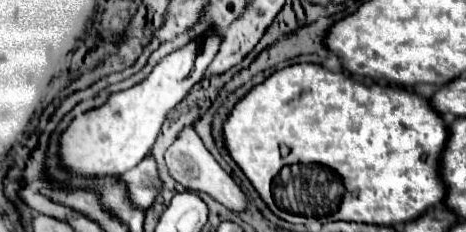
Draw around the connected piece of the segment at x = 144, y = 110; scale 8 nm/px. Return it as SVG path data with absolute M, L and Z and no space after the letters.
M208 32L204 38L194 40L182 50L166 56L166 60L162 60L142 84L112 94L104 106L74 118L60 140L60 156L64 166L82 174L124 174L134 168L152 150L168 112L182 102L184 94L200 80L202 70L218 52L220 42L222 38L216 32Z

